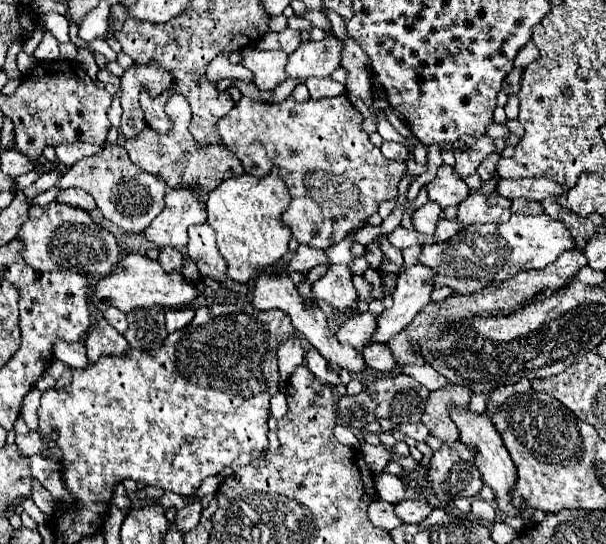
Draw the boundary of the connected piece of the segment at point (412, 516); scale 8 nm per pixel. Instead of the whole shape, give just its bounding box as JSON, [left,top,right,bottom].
[394,499,432,523]

